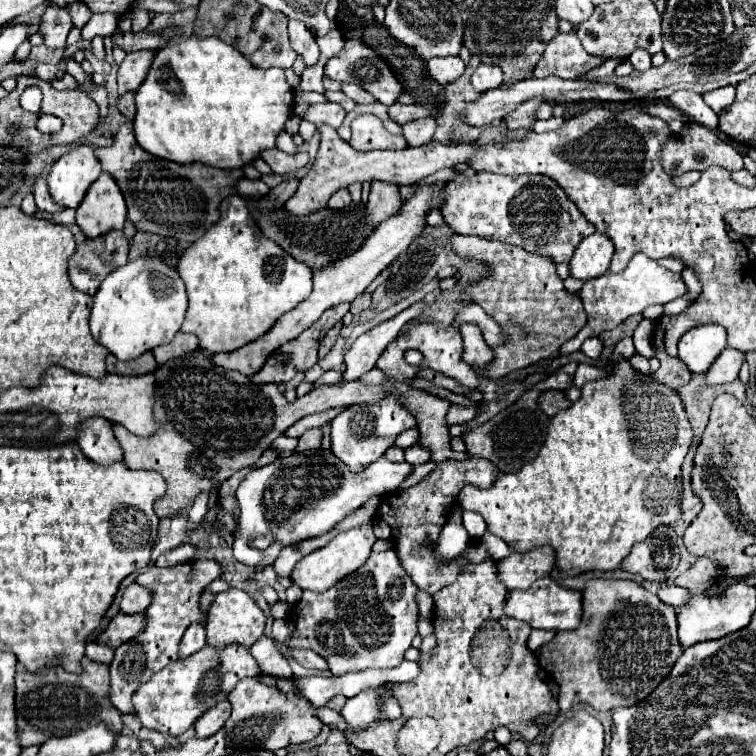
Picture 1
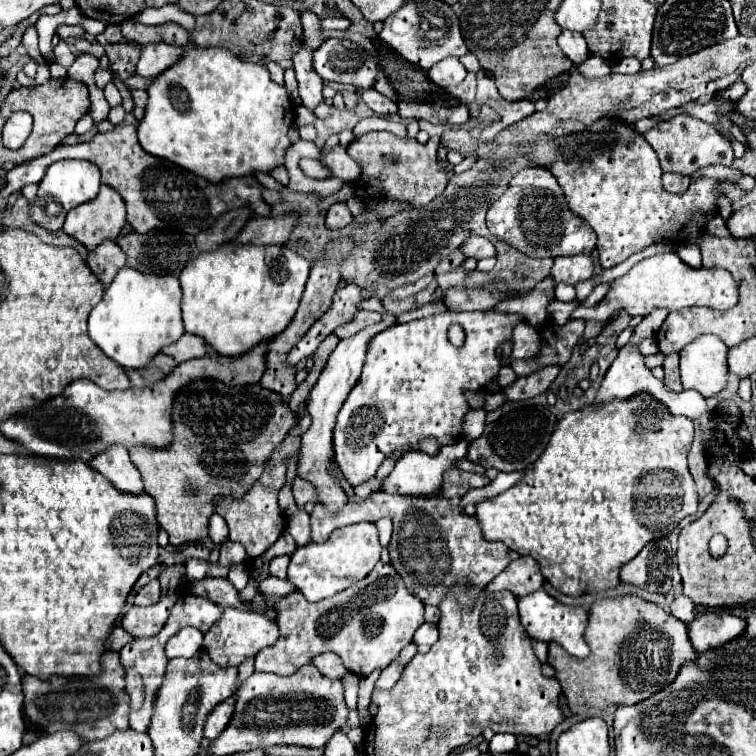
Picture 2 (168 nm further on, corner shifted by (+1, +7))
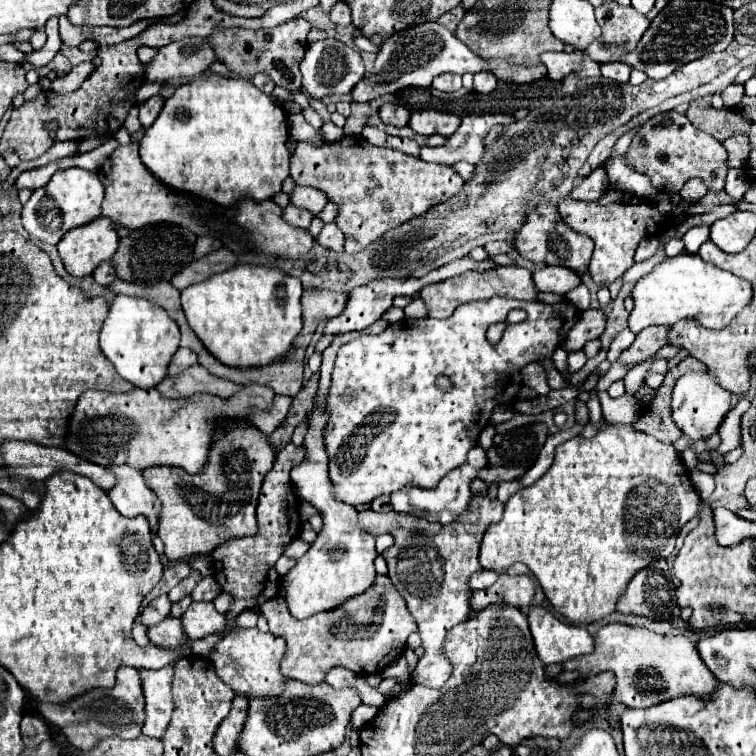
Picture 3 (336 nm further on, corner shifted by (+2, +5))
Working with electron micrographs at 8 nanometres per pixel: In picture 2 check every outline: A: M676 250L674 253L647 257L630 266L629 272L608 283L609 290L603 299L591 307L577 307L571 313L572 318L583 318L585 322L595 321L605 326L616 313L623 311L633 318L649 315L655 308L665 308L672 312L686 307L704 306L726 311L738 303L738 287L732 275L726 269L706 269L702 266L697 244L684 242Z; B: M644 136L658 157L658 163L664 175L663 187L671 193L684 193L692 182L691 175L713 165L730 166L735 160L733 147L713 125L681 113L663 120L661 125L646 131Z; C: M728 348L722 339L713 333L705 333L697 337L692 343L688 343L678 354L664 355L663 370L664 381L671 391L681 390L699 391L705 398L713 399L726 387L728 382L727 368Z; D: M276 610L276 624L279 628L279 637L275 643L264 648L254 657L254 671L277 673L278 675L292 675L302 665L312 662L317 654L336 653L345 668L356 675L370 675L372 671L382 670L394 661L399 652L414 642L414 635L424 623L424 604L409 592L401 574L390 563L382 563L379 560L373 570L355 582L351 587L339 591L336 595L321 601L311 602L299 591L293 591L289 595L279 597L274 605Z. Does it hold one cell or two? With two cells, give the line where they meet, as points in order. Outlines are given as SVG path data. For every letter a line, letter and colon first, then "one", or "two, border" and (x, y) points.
A: two, border (676, 252), (689, 266), (699, 268), (701, 265)
B: two, border (664, 172), (680, 172), (690, 176)
C: two, border (678, 354), (679, 375), (683, 389)
D: one

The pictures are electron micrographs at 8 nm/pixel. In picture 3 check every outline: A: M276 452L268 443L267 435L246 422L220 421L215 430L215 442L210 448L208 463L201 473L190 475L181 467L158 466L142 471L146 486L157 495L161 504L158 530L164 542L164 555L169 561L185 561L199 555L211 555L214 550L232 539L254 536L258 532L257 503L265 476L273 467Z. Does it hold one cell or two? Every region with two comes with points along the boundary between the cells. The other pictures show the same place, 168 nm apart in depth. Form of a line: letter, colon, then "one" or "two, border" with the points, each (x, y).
A: one

